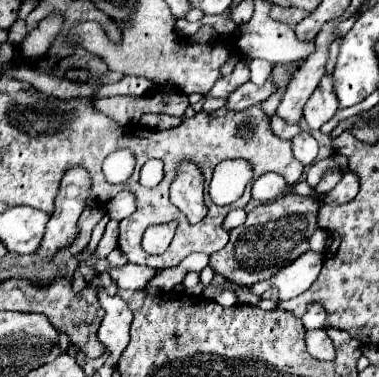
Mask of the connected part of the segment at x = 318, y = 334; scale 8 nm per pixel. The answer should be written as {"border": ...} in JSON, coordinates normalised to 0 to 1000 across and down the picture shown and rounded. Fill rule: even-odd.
{"border":[[[855,875],[807,878],[807,926],[839,955],[881,955],[887,950],[881,912]]]}

